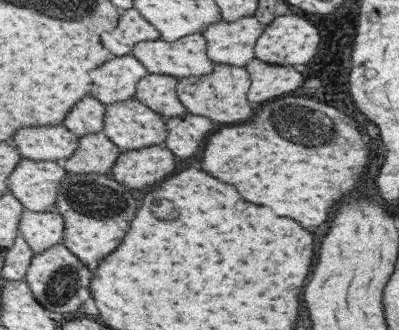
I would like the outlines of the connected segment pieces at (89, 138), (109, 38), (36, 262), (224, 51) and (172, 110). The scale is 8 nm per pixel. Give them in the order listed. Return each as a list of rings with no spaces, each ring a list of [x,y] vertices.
[[[103,131],[79,136],[75,151],[62,162],[64,170],[72,174],[110,174],[111,166],[122,149],[116,146]]]
[[[134,8],[123,9],[119,13],[118,24],[108,34],[101,34],[102,44],[114,56],[132,55],[137,42],[153,41],[161,38],[156,30]]]
[[[63,243],[50,246],[49,249],[33,254],[32,262],[25,275],[25,282],[28,284],[34,298],[46,310],[52,312],[74,312],[84,304],[84,300],[90,298],[90,270],[68,250]]]
[[[254,15],[239,18],[234,22],[222,20],[215,22],[213,25],[208,25],[207,29],[201,32],[207,42],[208,59],[213,63],[245,67],[248,61],[256,58],[254,45],[264,29],[264,25],[258,22]]]
[[[148,73],[138,81],[134,98],[164,118],[180,117],[188,112],[177,97],[177,82],[170,75]]]

